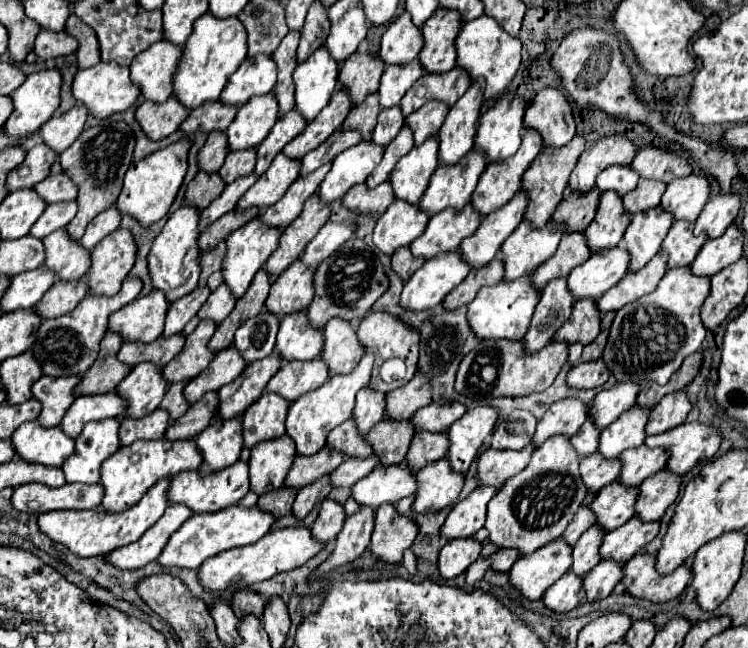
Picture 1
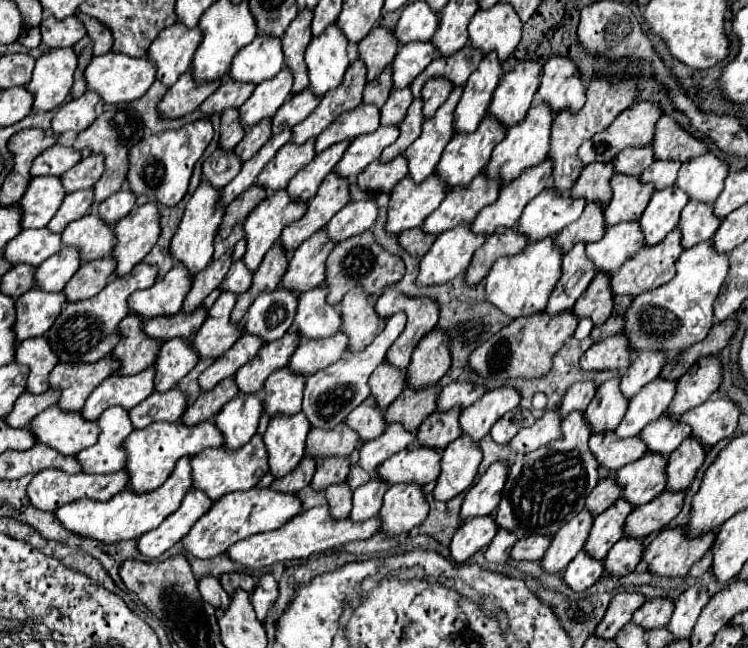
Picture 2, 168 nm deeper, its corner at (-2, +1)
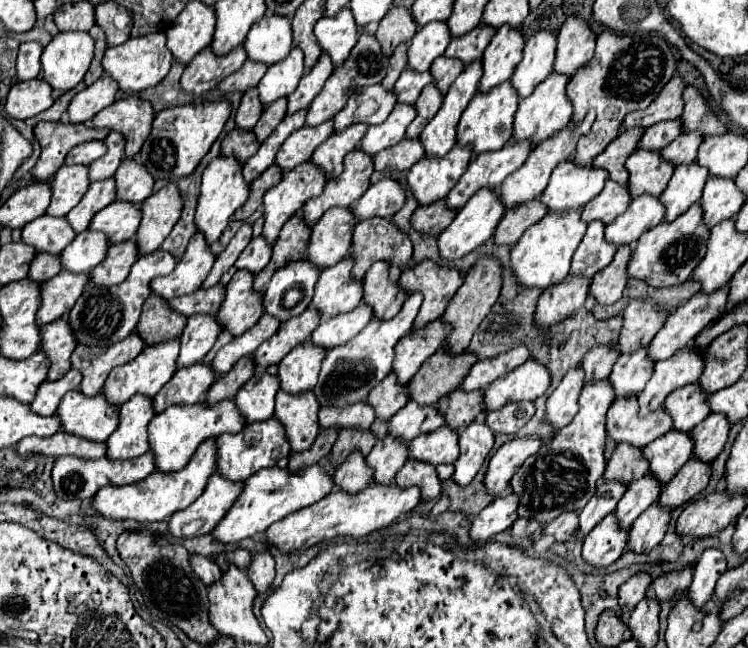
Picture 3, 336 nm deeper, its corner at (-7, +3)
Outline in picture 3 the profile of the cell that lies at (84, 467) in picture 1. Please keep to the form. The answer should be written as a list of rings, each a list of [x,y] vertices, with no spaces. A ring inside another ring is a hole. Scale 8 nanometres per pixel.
[[[133,396],[119,408],[119,426],[107,438],[109,460],[131,460],[149,450],[147,424],[155,416],[151,410],[151,398]]]

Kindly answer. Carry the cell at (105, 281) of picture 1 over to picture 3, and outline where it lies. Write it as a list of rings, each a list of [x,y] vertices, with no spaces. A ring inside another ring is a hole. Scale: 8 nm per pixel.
[[[175,184],[163,186],[141,204],[141,224],[135,234],[141,256],[159,250],[161,242],[169,236],[171,228],[179,220],[179,210],[181,202]]]

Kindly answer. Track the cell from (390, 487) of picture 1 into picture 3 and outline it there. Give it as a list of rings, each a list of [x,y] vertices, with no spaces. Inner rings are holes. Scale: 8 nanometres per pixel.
[[[441,426],[431,434],[423,434],[409,442],[409,454],[413,460],[421,460],[433,466],[453,464],[459,456],[457,432],[447,426]]]

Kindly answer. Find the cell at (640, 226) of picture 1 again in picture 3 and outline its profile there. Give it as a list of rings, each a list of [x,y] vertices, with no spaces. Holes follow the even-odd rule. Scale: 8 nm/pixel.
[[[679,166],[675,168],[667,188],[659,196],[665,208],[665,222],[673,222],[677,216],[687,212],[697,200],[703,190],[703,184],[707,180],[707,172],[703,166]]]

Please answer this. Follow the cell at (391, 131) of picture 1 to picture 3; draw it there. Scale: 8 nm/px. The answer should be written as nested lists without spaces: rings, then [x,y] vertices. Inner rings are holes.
[[[407,70],[399,76],[397,84],[395,84],[395,96],[397,96],[397,102],[403,102],[403,104],[409,104],[413,106],[421,94],[421,90],[431,82],[431,74],[415,74],[413,70]]]

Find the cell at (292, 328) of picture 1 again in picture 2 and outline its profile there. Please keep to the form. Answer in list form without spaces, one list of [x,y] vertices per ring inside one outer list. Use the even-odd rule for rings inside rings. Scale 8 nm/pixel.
[[[320,284],[314,290],[300,294],[298,312],[292,328],[304,338],[322,338],[332,336],[342,326],[342,316],[338,316],[338,308],[326,302],[328,286]]]

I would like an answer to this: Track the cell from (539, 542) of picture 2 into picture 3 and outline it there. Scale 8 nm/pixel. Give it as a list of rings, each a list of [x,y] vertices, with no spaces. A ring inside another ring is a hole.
[[[561,514],[559,518],[555,518],[555,522],[549,522],[543,528],[543,534],[553,534],[557,542],[565,542],[575,534],[577,524],[579,524],[577,514]]]

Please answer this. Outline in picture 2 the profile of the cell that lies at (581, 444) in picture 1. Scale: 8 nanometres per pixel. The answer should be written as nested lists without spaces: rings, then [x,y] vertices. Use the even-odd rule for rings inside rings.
[[[612,378],[612,380],[600,384],[594,400],[590,402],[590,406],[584,412],[584,416],[590,422],[594,432],[614,430],[626,414],[628,400],[622,396],[622,392],[618,388],[618,380],[620,378]]]

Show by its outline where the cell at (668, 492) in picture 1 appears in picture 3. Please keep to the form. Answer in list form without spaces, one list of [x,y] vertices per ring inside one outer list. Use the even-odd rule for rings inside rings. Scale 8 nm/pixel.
[[[709,414],[699,426],[695,426],[695,430],[689,432],[693,440],[693,458],[701,462],[715,460],[727,442],[729,428],[731,426],[723,414]]]

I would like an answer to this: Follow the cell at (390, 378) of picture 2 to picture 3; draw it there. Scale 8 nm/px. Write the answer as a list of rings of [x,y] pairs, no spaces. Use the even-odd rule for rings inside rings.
[[[435,320],[419,332],[409,332],[397,342],[391,372],[397,376],[399,384],[409,384],[409,380],[417,374],[419,366],[443,346],[447,332],[449,328],[443,326],[441,320]]]

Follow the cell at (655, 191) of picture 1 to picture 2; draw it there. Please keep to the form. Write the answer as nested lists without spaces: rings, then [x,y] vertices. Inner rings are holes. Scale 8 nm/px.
[[[654,160],[650,168],[642,172],[642,182],[652,182],[656,190],[662,190],[674,184],[678,170],[680,170],[678,160]]]

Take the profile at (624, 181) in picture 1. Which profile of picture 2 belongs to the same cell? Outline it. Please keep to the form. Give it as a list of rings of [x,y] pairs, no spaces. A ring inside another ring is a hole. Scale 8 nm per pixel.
[[[650,144],[646,148],[626,148],[614,158],[614,170],[622,174],[642,174],[654,162]]]

